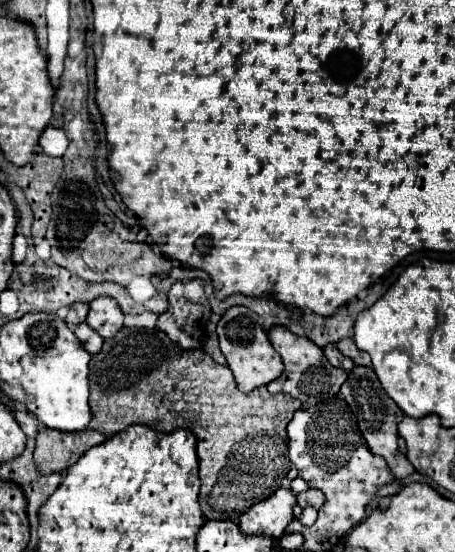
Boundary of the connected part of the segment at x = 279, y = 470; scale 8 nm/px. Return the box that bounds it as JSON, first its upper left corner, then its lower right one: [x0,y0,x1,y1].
[34,328,300,520]

